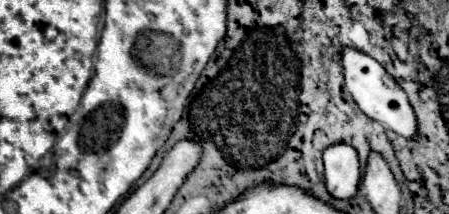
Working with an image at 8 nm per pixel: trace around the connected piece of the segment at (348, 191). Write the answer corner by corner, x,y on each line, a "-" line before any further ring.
331,144
323,152
325,162
325,184
331,196
351,198
357,192
361,178
359,156
351,144

